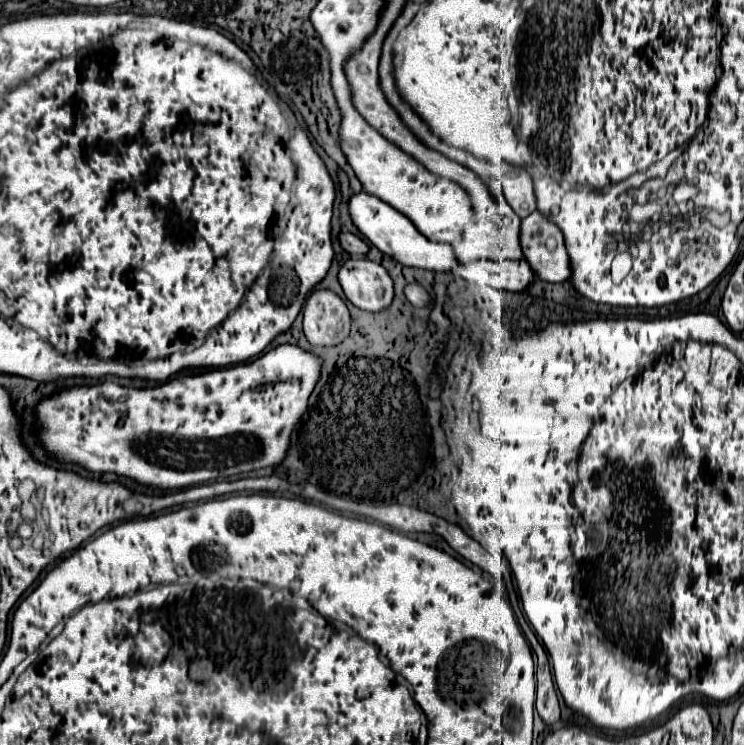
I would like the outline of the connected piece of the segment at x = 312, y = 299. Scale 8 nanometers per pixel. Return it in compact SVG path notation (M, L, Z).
M316 288L304 304L304 334L312 346L340 344L350 330L350 314L344 300L328 290Z

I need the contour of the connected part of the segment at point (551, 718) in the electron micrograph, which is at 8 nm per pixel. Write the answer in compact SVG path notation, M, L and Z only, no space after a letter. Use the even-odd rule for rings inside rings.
M522 630L522 632L526 634L532 650L536 652L536 678L538 678L536 710L546 724L554 724L560 720L560 706L558 706L558 694L554 688L550 664L548 664L548 654L532 630Z

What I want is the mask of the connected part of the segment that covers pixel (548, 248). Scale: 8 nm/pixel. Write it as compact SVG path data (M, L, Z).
M532 212L520 224L520 248L532 274L546 282L568 280L568 256L556 226L540 212Z

